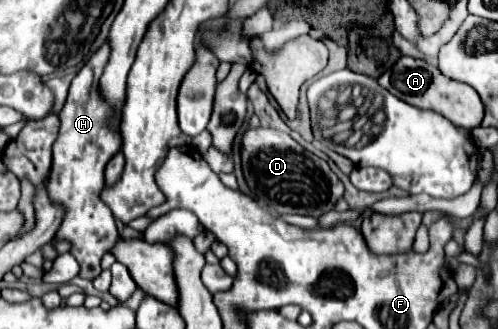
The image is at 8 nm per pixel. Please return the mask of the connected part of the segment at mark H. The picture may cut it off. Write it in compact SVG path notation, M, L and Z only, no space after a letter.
M105 41L91 57L89 61L83 65L83 69L75 75L71 87L69 87L69 97L65 101L65 107L59 113L61 119L61 129L59 129L59 137L53 145L53 167L51 167L51 185L47 185L51 197L55 197L55 201L65 205L65 217L63 223L59 227L57 239L69 239L73 243L71 253L73 257L79 261L81 265L81 277L85 279L95 279L101 273L101 257L111 251L117 241L119 241L119 231L117 231L117 223L115 217L111 213L111 209L107 209L107 205L103 205L99 201L99 193L105 185L105 165L107 161L121 149L121 137L119 131L111 127L111 121L117 119L117 111L113 111L113 107L105 101L105 97L101 95L101 87L99 87L99 79L103 75L103 69L109 61L111 55L111 45L109 41Z

